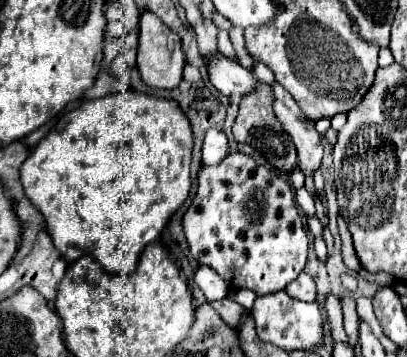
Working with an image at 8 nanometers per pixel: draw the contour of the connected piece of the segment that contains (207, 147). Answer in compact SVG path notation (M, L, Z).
M209 128L201 146L203 164L217 164L227 156L227 152L229 152L229 144L227 144L225 132Z

